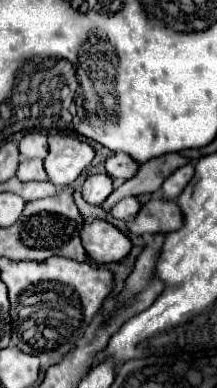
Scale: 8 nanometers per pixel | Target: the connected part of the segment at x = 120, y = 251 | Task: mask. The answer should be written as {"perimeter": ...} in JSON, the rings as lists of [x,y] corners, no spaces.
{"perimeter":[[[105,220],[87,222],[81,228],[79,236],[87,254],[99,264],[121,262],[131,250],[131,240],[119,228]]]}

